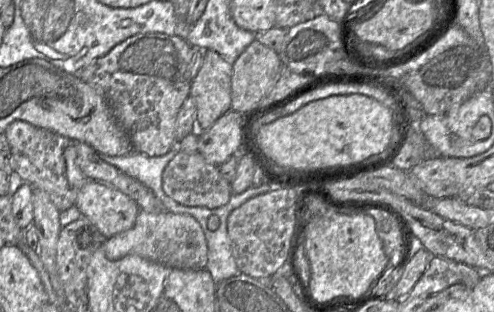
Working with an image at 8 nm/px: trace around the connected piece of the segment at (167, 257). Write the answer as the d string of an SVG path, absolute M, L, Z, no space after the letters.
M140 210L131 229L107 238L105 242L105 255L110 261L130 254L170 268L203 270L208 262L208 245L201 225L193 216L171 212L153 214Z

